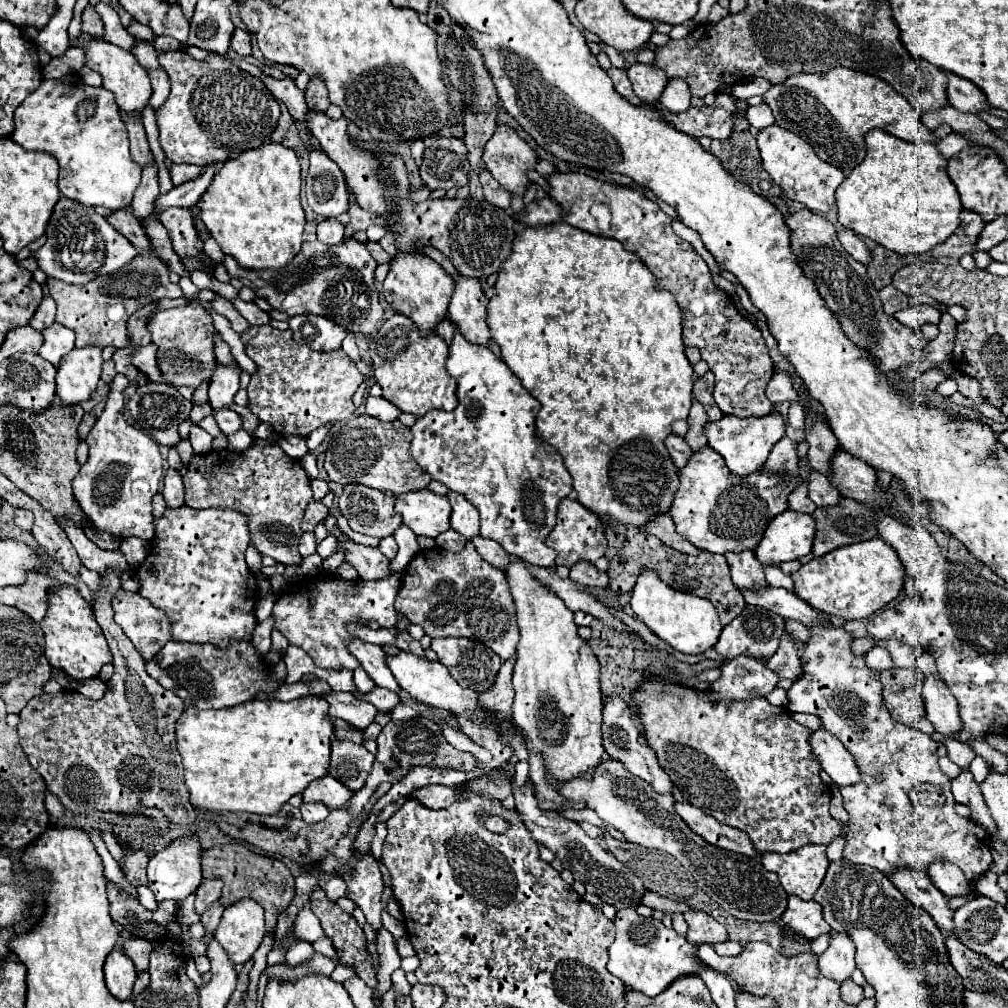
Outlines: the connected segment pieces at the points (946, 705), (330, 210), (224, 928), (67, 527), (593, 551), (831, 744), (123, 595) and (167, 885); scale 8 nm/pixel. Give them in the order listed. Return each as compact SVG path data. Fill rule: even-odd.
M928 657L928 667L916 667L916 669L920 669L924 675L922 693L926 699L926 713L930 723L938 733L954 739L958 731L962 731L962 719L958 715L956 699L950 695L946 683L942 683L932 657Z
M324 151L310 153L310 169L306 175L306 199L308 199L308 205L312 207L312 211L322 217L338 217L348 211L346 179L344 179L340 167L330 157L326 157Z
M240 899L224 909L216 939L234 963L244 963L258 949L264 933L262 907L254 899Z
M62 517L62 521L58 521L58 525L64 529L64 533L68 535L68 539L72 541L76 553L80 555L80 561L88 569L92 569L96 573L102 573L108 567L118 567L120 571L126 571L126 559L124 559L124 553L120 549L116 549L116 551L104 551L104 549L100 549L68 517L66 517L66 521Z
M566 497L566 499L562 499L560 505L558 505L556 527L554 527L552 533L548 535L546 545L550 545L550 547L556 549L556 553L558 553L556 565L572 567L572 565L574 565L576 561L580 561L580 559L594 563L598 557L604 555L608 541L606 541L606 533L604 533L604 525L602 525L602 521L598 519L598 515L592 513L592 511L588 511L582 503Z
M818 729L818 731L810 733L808 743L810 743L812 755L820 763L820 769L826 771L838 787L858 781L858 769L854 767L854 759L842 747L842 743L838 743L838 739L834 739L832 735L826 735L826 731Z
M118 591L114 595L114 621L140 651L144 661L156 659L160 649L172 639L170 619L140 593Z
M194 835L172 839L166 847L158 849L148 863L148 887L154 891L156 901L164 901L164 899L182 901L190 893L194 893L202 881L200 857L202 857L202 843Z

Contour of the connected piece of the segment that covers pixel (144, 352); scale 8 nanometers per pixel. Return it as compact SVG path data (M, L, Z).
M144 345L144 347L134 347L132 349L132 365L144 373L150 381L158 381L158 383L166 383L162 377L162 371L158 367L156 361L156 345Z

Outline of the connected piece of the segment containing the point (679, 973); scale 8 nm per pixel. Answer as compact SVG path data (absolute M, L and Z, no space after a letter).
M622 909L616 913L614 925L616 939L608 949L608 971L618 977L628 989L640 991L646 997L656 997L676 979L700 973L698 965L702 963L702 959L698 957L698 945L688 943L686 937L678 935L674 929L666 929L662 921L656 921L652 917L644 919L636 913L636 909Z

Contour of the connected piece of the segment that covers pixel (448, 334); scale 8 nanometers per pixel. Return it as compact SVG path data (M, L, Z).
M444 319L436 326L436 332L445 340L448 347L454 336L454 328L448 319Z

